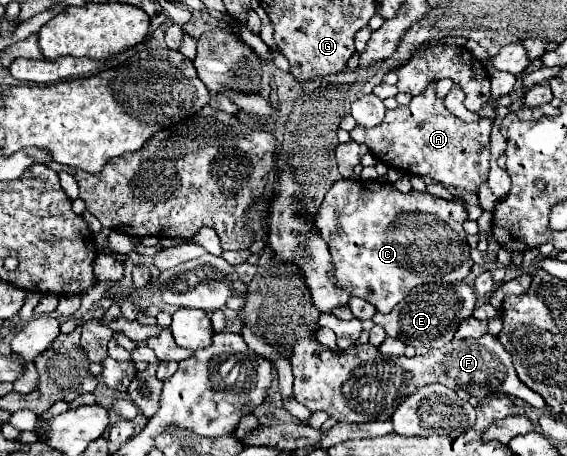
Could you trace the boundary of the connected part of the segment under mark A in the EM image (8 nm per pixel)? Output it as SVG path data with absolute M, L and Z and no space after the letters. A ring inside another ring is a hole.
M437 81L429 83L409 105L399 105L397 109L387 111L381 125L371 129L357 125L351 131L351 139L367 145L379 161L407 175L429 177L445 187L479 193L479 187L487 181L489 173L489 133L493 121L489 117L479 117L471 123L461 121L457 115L449 113L443 99L435 95L435 85Z

